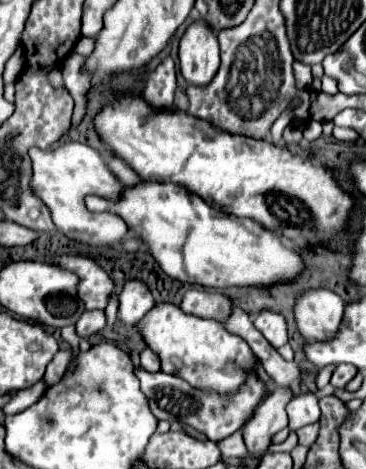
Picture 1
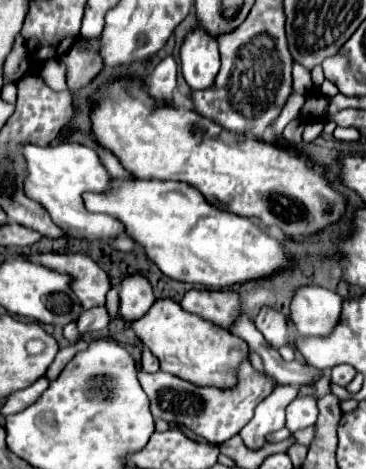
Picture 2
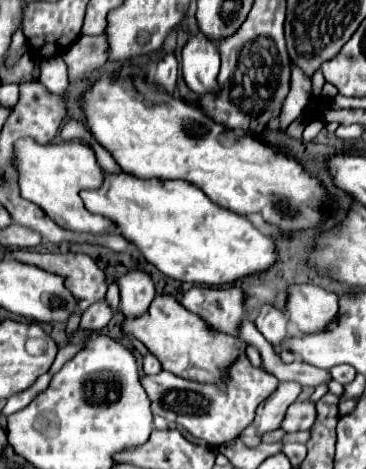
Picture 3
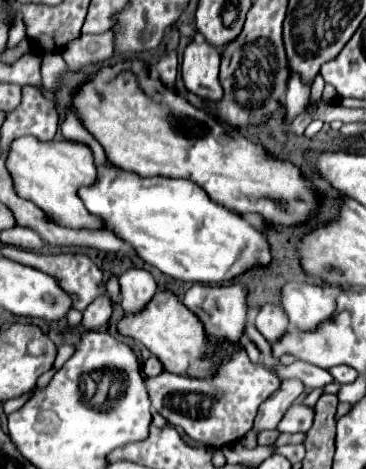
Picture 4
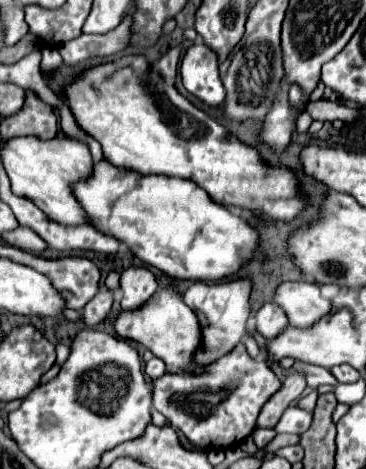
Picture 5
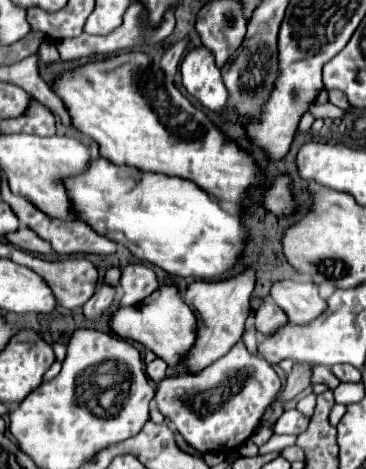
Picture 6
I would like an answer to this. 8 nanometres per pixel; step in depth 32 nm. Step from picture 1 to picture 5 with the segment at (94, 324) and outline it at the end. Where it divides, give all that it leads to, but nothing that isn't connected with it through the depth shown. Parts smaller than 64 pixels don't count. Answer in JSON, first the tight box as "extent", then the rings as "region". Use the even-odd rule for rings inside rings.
{"extent":[82,286,114,326],"region":[[[106,286],[100,288],[100,292],[84,306],[82,310],[82,316],[84,316],[84,322],[88,326],[94,326],[98,322],[102,322],[106,318],[106,314],[110,312],[110,306],[112,306],[112,298],[114,298],[114,292],[108,290]]]}

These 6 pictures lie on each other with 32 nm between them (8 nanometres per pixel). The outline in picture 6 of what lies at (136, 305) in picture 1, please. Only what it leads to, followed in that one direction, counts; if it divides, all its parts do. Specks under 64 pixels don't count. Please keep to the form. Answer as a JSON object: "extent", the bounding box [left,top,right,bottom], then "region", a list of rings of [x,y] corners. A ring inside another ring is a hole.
{"extent":[122,264,158,306],"region":[[[128,264],[122,268],[122,306],[136,306],[158,288],[158,278],[146,264]]]}

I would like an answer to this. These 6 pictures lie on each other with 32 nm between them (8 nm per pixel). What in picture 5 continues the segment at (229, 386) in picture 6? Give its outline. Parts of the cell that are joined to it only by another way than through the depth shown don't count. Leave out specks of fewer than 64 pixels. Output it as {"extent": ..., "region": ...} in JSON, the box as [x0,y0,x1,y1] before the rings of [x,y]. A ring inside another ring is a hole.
{"extent":[152,344,282,450],"region":[[[244,344],[212,362],[202,374],[164,374],[152,382],[154,408],[170,420],[200,450],[232,448],[246,440],[262,406],[280,390],[282,382],[266,360],[250,358]]]}

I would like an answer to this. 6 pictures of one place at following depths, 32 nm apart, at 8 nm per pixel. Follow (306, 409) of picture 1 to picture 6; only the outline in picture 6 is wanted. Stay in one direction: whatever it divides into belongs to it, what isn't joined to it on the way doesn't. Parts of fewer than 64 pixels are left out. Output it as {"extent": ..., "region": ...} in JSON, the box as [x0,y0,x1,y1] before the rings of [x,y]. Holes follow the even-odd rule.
{"extent":[274,410,308,436],"region":[[[286,410],[274,424],[274,434],[294,434],[298,436],[308,428],[308,418],[298,410]]]}

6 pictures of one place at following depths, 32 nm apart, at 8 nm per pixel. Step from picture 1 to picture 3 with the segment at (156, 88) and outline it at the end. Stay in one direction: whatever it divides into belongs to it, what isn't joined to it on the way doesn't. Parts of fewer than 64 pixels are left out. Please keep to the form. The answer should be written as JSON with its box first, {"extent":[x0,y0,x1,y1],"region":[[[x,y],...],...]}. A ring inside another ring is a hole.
{"extent":[156,54,178,94],"region":[[[174,54],[164,56],[158,62],[158,70],[156,70],[156,84],[160,84],[160,88],[164,88],[168,94],[172,94],[172,90],[176,88],[176,76],[178,76],[178,62]]]}

